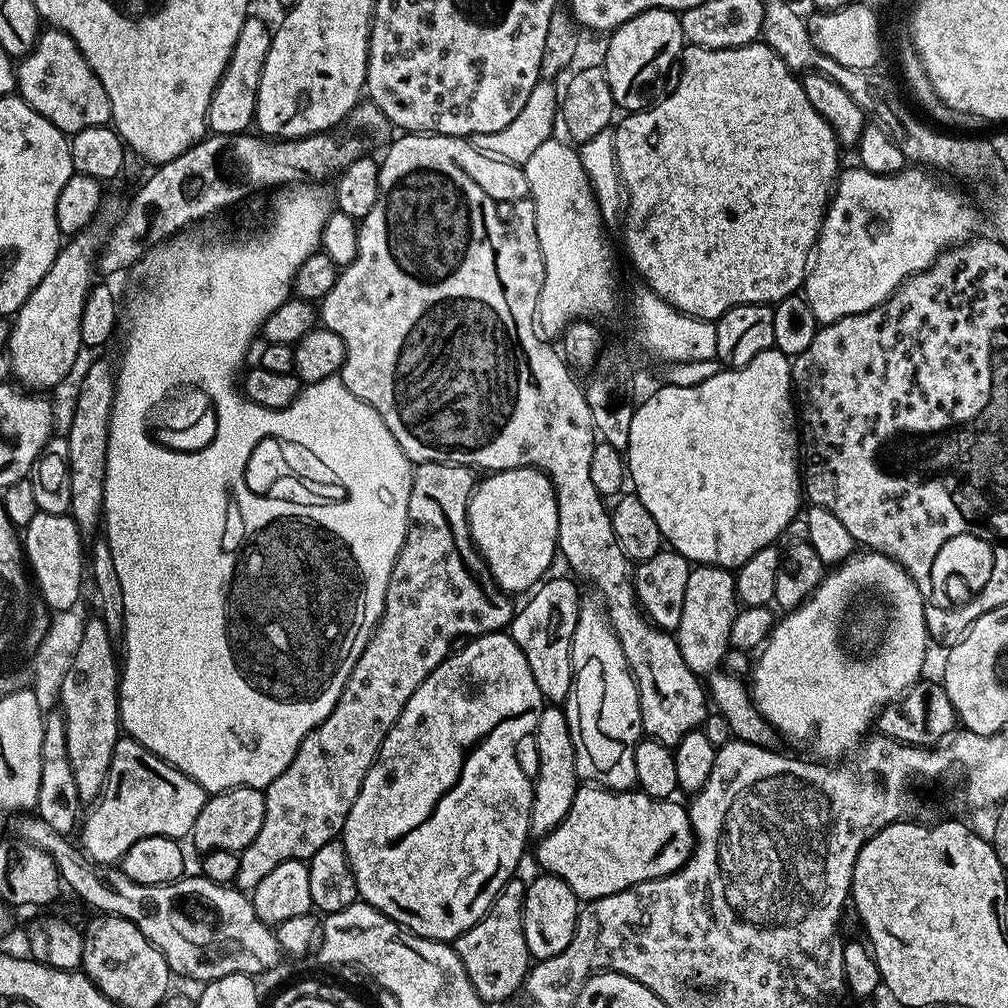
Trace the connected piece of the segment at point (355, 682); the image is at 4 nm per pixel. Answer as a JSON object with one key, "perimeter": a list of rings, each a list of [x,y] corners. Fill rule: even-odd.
{"perimeter":[[[463,464],[415,465],[412,473],[410,506],[408,507],[408,533],[404,539],[402,550],[394,562],[394,570],[390,574],[384,613],[381,614],[380,621],[376,623],[367,646],[362,650],[362,654],[358,658],[358,662],[354,666],[354,670],[350,674],[350,678],[346,682],[334,710],[330,710],[328,717],[313,732],[306,734],[302,746],[298,746],[298,754],[294,754],[294,762],[290,762],[290,766],[286,766],[286,770],[282,770],[282,774],[278,774],[278,778],[274,778],[271,786],[263,789],[266,814],[262,818],[262,830],[258,830],[258,838],[254,838],[254,842],[250,842],[250,846],[246,846],[244,851],[240,853],[235,887],[241,890],[254,889],[258,886],[258,882],[262,882],[262,878],[266,878],[266,874],[270,874],[270,870],[276,869],[282,862],[287,860],[303,860],[307,862],[312,859],[314,854],[318,854],[318,850],[322,850],[322,846],[326,846],[332,840],[337,839],[343,833],[346,814],[350,814],[350,806],[354,806],[354,798],[358,798],[358,790],[362,790],[362,782],[366,778],[370,766],[376,760],[382,742],[388,736],[388,731],[398,722],[398,718],[402,714],[406,702],[410,702],[414,690],[418,690],[418,686],[424,679],[448,657],[454,638],[456,636],[467,636],[469,638],[484,636],[488,632],[498,632],[507,629],[511,625],[514,615],[514,607],[512,608],[511,602],[508,601],[511,599],[505,593],[499,591],[495,584],[488,582],[484,585],[480,581],[479,574],[476,573],[478,570],[481,571],[482,560],[473,545],[472,537],[468,534],[468,499],[471,498],[474,487],[472,476],[474,476],[473,469],[466,468]]]}

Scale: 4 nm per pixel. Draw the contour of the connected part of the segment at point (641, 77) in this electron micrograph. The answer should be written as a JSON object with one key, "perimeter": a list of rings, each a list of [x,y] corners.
{"perimeter":[[[651,8],[615,28],[607,37],[602,67],[606,82],[610,82],[610,94],[614,94],[617,109],[625,113],[640,112],[651,108],[654,96],[640,92],[648,88],[663,72],[668,72],[679,61],[686,47],[680,17],[670,8]]]}

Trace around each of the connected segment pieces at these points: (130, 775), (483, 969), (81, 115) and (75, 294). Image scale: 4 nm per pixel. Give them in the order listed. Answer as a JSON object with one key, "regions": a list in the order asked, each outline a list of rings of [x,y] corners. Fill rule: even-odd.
{"regions":[[[[122,738],[114,746],[114,758],[100,797],[83,817],[78,832],[83,855],[101,866],[116,866],[123,860],[126,850],[130,850],[134,842],[142,842],[142,838],[169,836],[180,840],[187,837],[205,799],[204,788],[185,772],[158,758],[137,740]]],[[[513,878],[496,895],[492,909],[482,919],[470,926],[454,942],[458,958],[462,958],[462,966],[466,966],[466,974],[474,986],[474,990],[485,1002],[506,1000],[524,987],[524,979],[528,976],[530,957],[524,933],[524,893],[525,881]]],[[[57,28],[41,31],[32,51],[16,64],[16,92],[46,122],[54,122],[65,134],[108,124],[112,118],[110,98],[106,98],[98,74],[90,70],[90,62],[86,62],[74,38]]],[[[85,230],[71,237],[54,258],[54,266],[50,266],[46,278],[42,278],[42,282],[38,282],[38,286],[32,291],[30,298],[26,298],[26,302],[14,314],[8,334],[6,355],[12,359],[12,376],[25,389],[48,390],[44,388],[56,388],[71,374],[76,359],[79,358],[80,352],[82,353],[80,343],[82,308],[86,306],[88,292],[94,283],[92,268],[94,272],[101,247],[101,237],[96,237],[92,230]]]]}

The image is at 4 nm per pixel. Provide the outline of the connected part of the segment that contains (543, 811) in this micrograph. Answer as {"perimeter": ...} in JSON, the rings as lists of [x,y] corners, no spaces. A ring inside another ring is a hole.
{"perimeter":[[[546,706],[538,718],[538,726],[534,733],[536,740],[536,776],[534,772],[534,783],[532,786],[532,809],[530,810],[529,833],[533,837],[539,838],[548,835],[559,826],[562,818],[570,810],[570,802],[574,802],[574,794],[578,787],[578,777],[576,775],[576,747],[572,737],[574,728],[570,723],[570,716],[564,713],[565,709],[560,706]]]}

